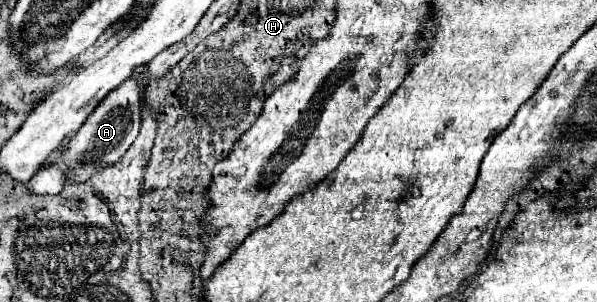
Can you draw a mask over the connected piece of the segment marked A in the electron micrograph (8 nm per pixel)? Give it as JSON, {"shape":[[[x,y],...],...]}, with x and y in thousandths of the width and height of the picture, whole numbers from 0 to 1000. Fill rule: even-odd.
{"shape":[[[209,265],[203,285],[196,285],[189,305],[183,305],[183,318],[176,318],[176,331],[162,351],[162,364],[149,384],[149,397],[142,397],[142,411],[129,430],[129,444],[116,470],[109,517],[99,530],[99,543],[55,583],[55,596],[49,603],[52,636],[95,642],[99,596],[102,596],[99,563],[106,563],[109,550],[122,556],[129,576],[129,596],[139,603],[152,576],[159,576],[159,556],[196,536],[209,510],[209,497],[223,477],[223,464],[229,457],[233,417],[236,417],[236,291],[223,265]]]}

